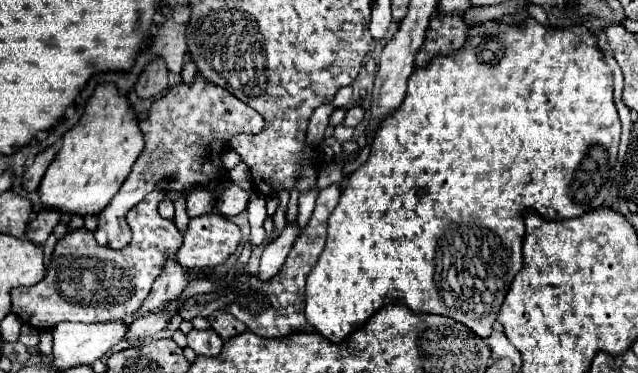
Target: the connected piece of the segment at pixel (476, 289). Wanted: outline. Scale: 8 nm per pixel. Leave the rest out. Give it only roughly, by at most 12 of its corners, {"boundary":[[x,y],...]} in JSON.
{"boundary":[[473,26],[409,76],[305,316],[487,338],[523,212],[601,206],[621,122],[585,26]]}

